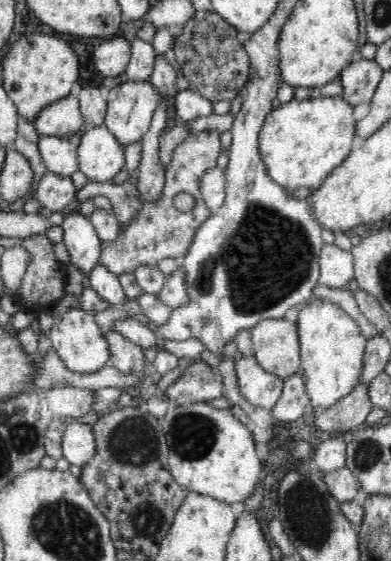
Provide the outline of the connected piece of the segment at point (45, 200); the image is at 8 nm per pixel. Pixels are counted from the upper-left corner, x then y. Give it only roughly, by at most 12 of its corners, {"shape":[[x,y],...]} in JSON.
{"shape":[[46,172],[36,185],[41,205],[63,211],[76,197],[71,176]]}

